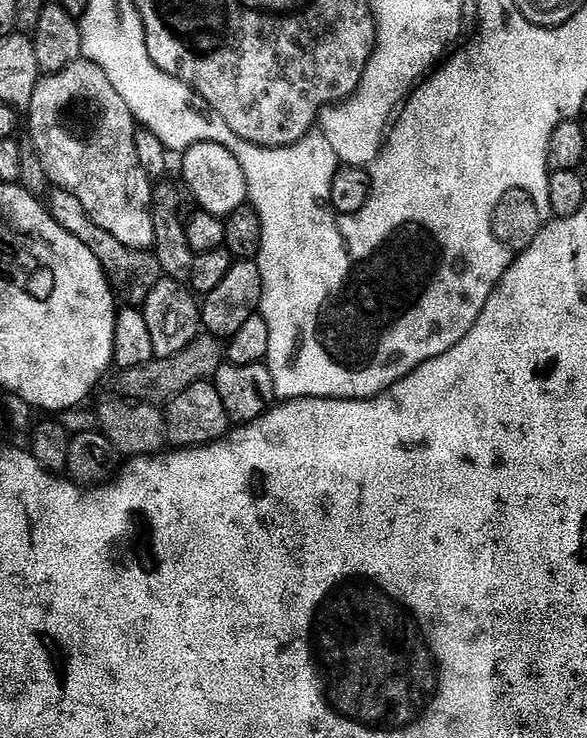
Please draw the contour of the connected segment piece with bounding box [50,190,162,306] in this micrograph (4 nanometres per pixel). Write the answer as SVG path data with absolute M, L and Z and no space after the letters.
M56 190L51 193L51 200L50 211L52 217L58 222L58 226L62 226L67 232L74 234L74 238L78 238L96 255L98 262L108 273L108 283L112 285L113 293L125 305L143 306L150 290L154 290L154 286L158 286L158 282L162 278L160 263L157 262L155 255L139 248L122 246L122 242L118 242L118 238L114 238L114 234L106 234L106 230L102 230L102 226L98 226L89 218L82 202L78 202L78 198L74 198L74 194Z

